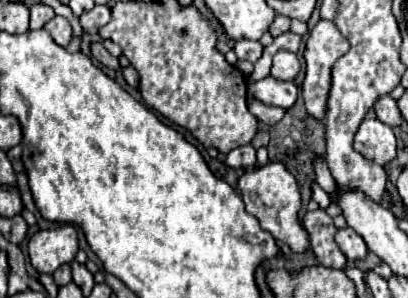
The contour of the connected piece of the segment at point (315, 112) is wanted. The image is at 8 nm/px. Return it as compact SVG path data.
M319 20L319 24L309 34L309 40L305 44L307 76L305 76L305 82L301 86L301 94L305 100L307 112L319 120L325 118L325 110L327 110L327 92L329 92L329 84L331 84L331 68L333 68L335 60L341 58L347 50L349 50L349 42L345 40L345 36L341 36L341 32L337 32L337 26L331 20Z

